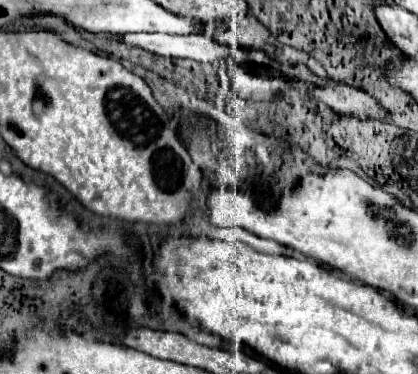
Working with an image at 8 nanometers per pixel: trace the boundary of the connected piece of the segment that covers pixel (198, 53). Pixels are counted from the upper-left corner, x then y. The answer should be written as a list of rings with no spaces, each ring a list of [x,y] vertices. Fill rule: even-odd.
[[[124,34],[122,40],[130,46],[140,46],[158,56],[172,56],[172,58],[192,58],[198,62],[222,62],[230,50],[220,46],[218,42],[188,34],[188,36],[170,36],[170,34]]]

